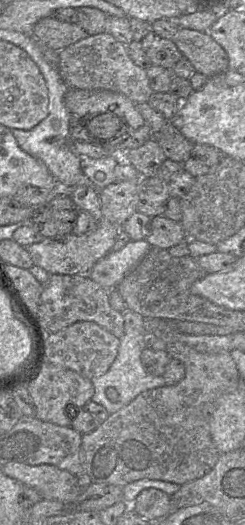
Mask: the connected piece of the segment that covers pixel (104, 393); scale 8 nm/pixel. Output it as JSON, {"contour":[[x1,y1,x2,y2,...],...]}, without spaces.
{"contour":[[130,310,124,312,123,316,124,334,120,338,115,361,104,375,90,379,94,386,94,395,91,401,105,407,110,415,128,405,140,393,166,386,164,378,149,374,141,361,141,353,146,348,147,334,149,334,146,330,145,318]]}

